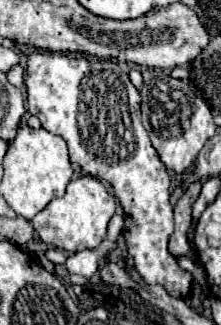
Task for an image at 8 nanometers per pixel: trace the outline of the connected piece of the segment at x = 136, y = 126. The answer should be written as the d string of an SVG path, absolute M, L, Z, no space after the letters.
M34 52L28 56L24 84L28 88L28 112L40 118L44 130L68 142L70 162L112 186L124 210L122 236L142 280L150 286L160 284L172 298L184 300L190 294L192 274L182 270L166 248L174 230L170 176L142 126L140 94L128 74L114 60Z

